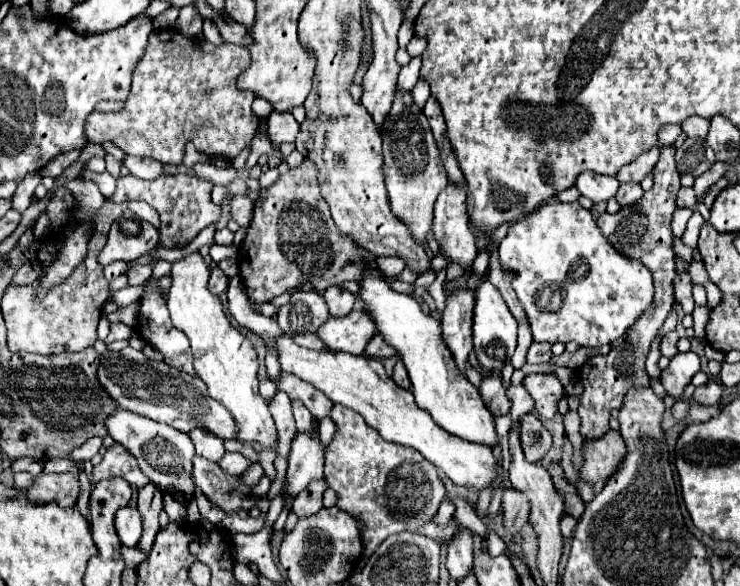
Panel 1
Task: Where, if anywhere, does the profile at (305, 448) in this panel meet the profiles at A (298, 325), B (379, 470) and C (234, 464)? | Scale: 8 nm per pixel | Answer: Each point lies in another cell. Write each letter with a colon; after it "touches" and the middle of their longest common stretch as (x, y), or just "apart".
A: apart
B: touches (324, 463)
C: apart

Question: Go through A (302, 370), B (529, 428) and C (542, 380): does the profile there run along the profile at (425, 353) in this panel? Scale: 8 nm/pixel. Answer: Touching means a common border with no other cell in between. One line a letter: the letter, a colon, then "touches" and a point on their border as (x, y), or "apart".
A: touches (445, 429)
B: apart
C: apart

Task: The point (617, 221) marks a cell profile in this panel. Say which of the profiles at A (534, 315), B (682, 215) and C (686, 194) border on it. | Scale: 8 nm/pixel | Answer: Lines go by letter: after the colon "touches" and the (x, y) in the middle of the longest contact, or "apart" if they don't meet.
A: touches (617, 249)
B: touches (670, 222)
C: touches (676, 196)

